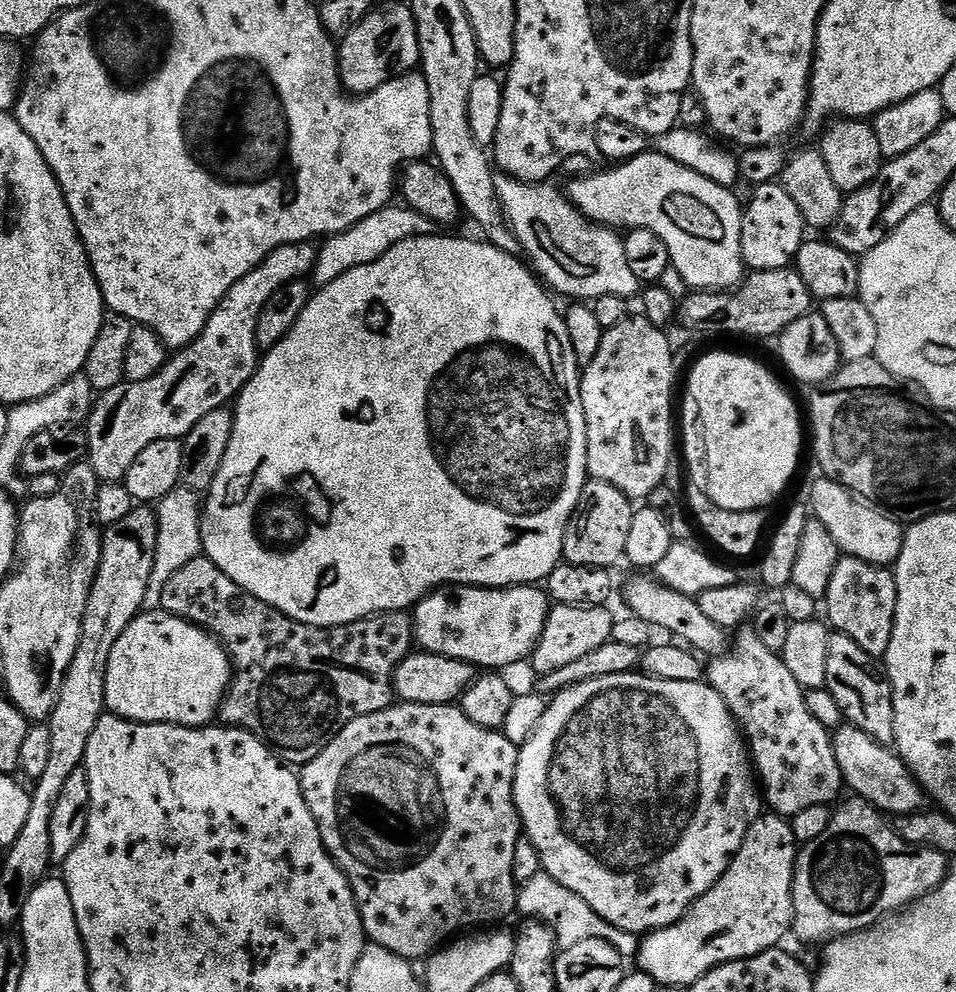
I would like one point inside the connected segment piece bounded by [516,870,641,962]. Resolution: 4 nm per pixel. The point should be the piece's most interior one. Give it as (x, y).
(571, 920)

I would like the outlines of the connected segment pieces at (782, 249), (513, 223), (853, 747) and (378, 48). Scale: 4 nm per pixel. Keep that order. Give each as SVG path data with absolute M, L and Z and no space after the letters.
M779 182L757 184L752 201L743 209L742 258L745 269L752 272L782 270L795 261L798 250L806 241L806 225L794 198L786 194Z
M503 174L496 177L496 193L500 199L500 207L504 209L506 223L518 238L523 255L530 261L537 277L553 293L561 292L564 296L573 296L571 299L576 302L595 302L598 298L612 296L628 300L635 293L637 295L640 283L623 259L623 237L607 225L594 224L587 220L581 212L577 212L561 189L559 192L558 189L551 188L552 186L548 182L523 184Z
M847 722L842 723L839 728L835 729L831 733L831 737L834 758L838 762L838 770L842 774L847 791L852 791L849 793L855 794L861 800L865 800L877 812L887 814L892 818L909 816L910 813L919 812L925 807L926 793L924 789L913 778L910 769L904 765L903 758L893 751L889 745L874 742L874 738L870 738L870 734L865 734L864 731L858 730L858 726Z
M404 3L382 8L358 22L358 26L354 26L354 30L343 36L338 44L340 80L349 93L358 96L378 90L391 80L415 73L421 67L420 39L411 7Z

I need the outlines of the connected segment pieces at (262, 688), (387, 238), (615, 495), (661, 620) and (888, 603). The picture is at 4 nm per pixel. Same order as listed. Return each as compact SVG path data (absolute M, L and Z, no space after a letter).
M203 554L194 558L192 562L187 563L186 566L183 566L170 578L162 592L161 609L169 612L171 616L188 620L191 624L196 624L199 628L203 628L205 632L216 637L228 652L234 675L228 693L224 695L224 700L220 704L219 723L229 728L240 728L243 732L254 734L279 760L284 761L289 766L303 766L314 758L318 758L318 754L322 754L322 750L326 750L328 743L354 718L365 716L366 714L378 714L382 710L391 708L396 700L396 692L392 688L392 679L398 665L407 656L412 655L416 639L416 627L412 625L412 616L407 611L378 612L374 616L367 616L364 620L359 620L353 624L343 624L333 628L319 628L318 626L303 624L294 618L283 616L277 608L262 602L262 598L254 598L254 594L242 590L242 586L238 586L234 582L234 578L227 576L211 558Z
M389 206L378 210L370 214L370 218L362 218L362 222L350 226L350 230L327 237L319 245L316 264L310 273L311 283L313 285L316 283L317 289L324 288L330 282L334 282L334 278L342 278L342 274L382 258L382 254L398 246L398 242L406 242L415 236L431 236L437 231L438 226L433 220L426 219L422 214L412 211L407 206L396 207Z
M589 479L582 490L582 498L578 498L578 506L573 510L570 522L566 526L563 559L574 566L615 569L615 564L624 560L633 511L633 501L629 500L626 494L622 494L618 486Z
M636 574L630 579L624 590L624 600L629 608L629 613L665 633L674 633L690 642L693 651L699 655L713 658L725 654L730 648L727 631L720 626L715 626L710 618L702 612L699 601L695 597L682 595L681 592L666 587L655 577L646 574Z
M841 555L838 566L834 566L834 578L830 578L827 604L826 620L835 631L846 634L846 638L851 638L866 654L882 658L888 653L898 606L896 574L891 567Z

